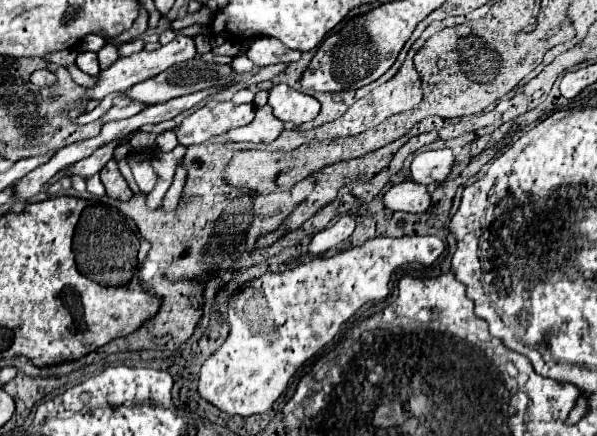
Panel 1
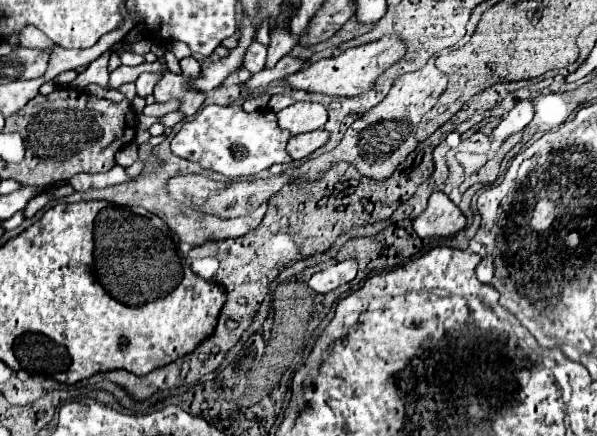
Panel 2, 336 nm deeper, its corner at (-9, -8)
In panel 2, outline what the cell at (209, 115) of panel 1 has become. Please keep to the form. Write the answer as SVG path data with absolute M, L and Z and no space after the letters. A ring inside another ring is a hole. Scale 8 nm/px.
M206 106L186 122L180 132L172 138L172 152L180 158L202 164L202 168L216 170L228 178L258 174L274 164L290 162L286 152L286 142L290 138L288 130L282 130L276 122L272 110L244 112L242 106Z

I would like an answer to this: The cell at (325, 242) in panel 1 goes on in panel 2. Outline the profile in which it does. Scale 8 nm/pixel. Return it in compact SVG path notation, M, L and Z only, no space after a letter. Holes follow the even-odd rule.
M348 258L348 260L342 260L342 262L336 262L334 266L322 270L322 272L316 272L312 278L310 278L310 288L314 292L320 292L320 294L326 294L338 286L344 286L348 284L350 280L354 280L356 276L356 270L358 270L358 264L354 258Z

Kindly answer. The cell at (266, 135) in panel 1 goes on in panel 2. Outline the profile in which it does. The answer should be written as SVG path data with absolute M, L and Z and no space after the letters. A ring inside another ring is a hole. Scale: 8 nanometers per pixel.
M324 130L296 134L296 136L290 136L286 150L294 160L302 160L302 158L310 156L316 148L320 148L326 140L328 140L328 132L324 132Z

